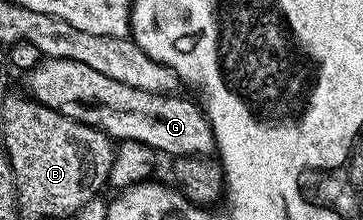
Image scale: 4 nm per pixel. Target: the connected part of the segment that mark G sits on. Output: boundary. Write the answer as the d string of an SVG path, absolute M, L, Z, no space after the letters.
M43 58L39 64L25 72L23 84L26 95L32 100L41 102L41 106L49 106L49 110L57 110L65 114L65 118L73 118L73 122L81 122L90 128L99 128L116 141L132 140L149 146L156 153L168 152L168 157L189 156L192 154L211 154L215 152L215 135L206 113L200 105L185 100L180 94L164 94L137 90L137 86L125 86L125 82L116 82L106 77L99 70L92 70L81 62L73 62L69 58Z

